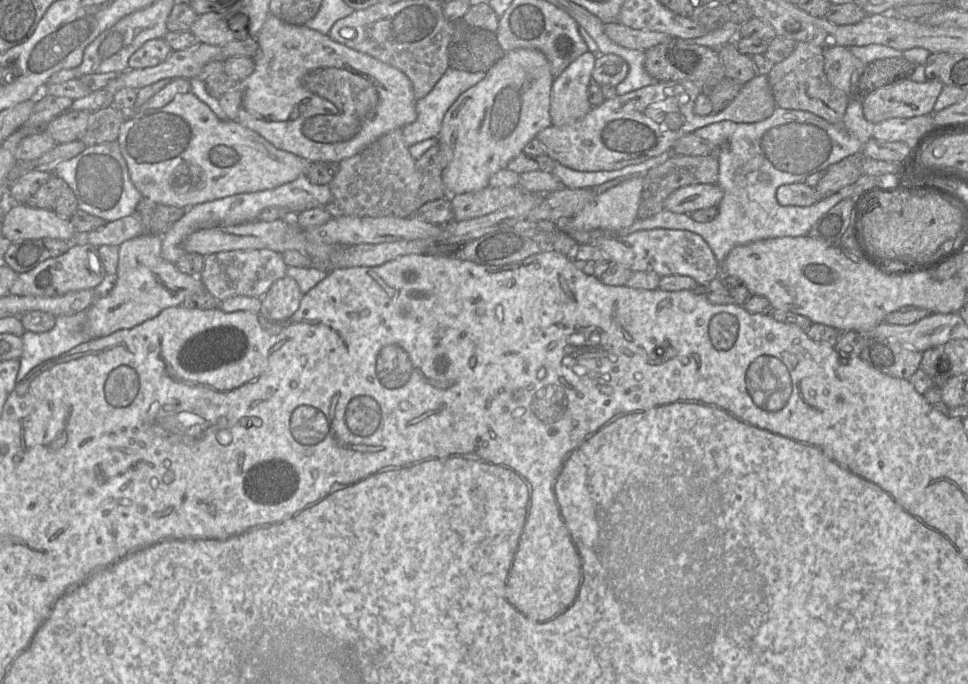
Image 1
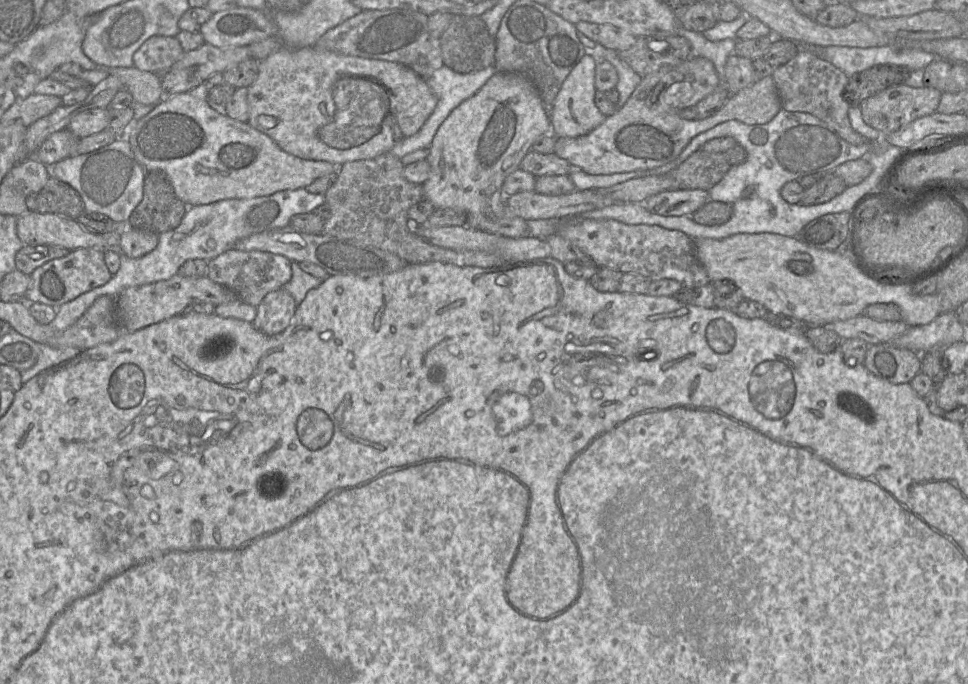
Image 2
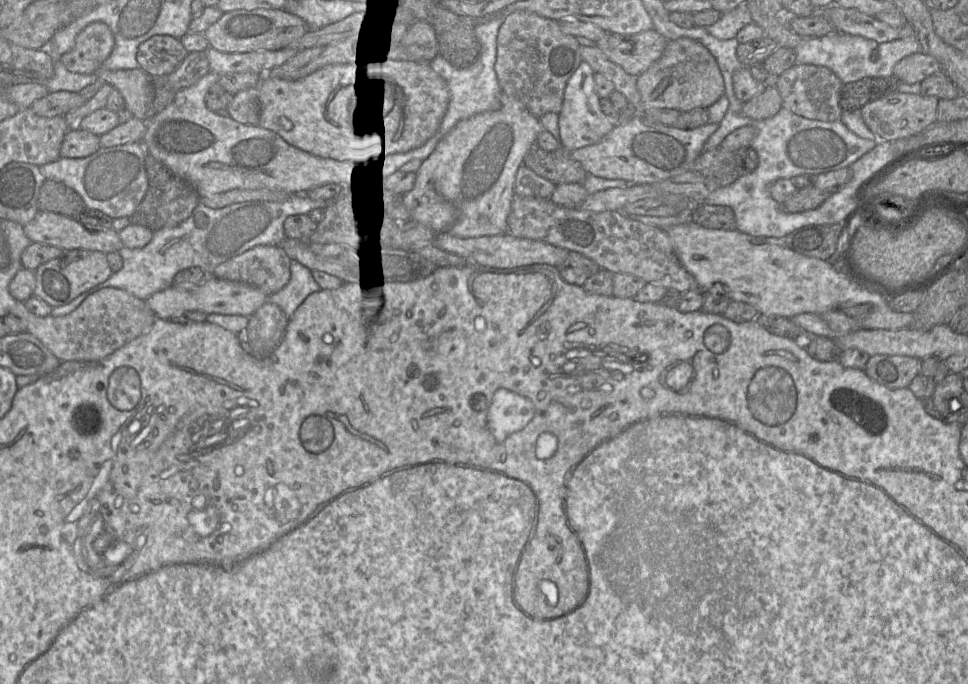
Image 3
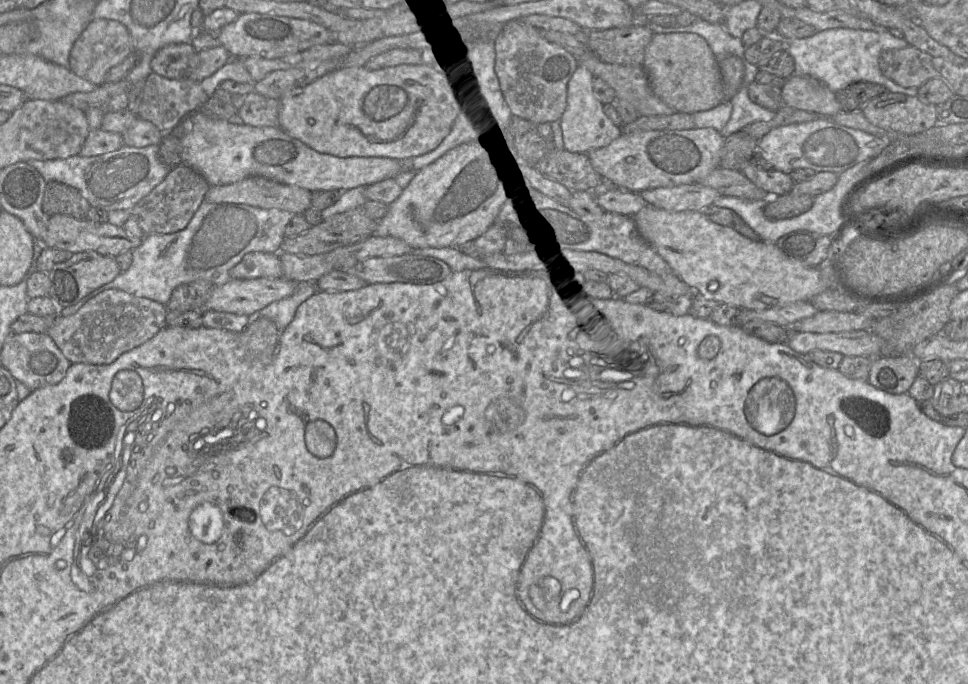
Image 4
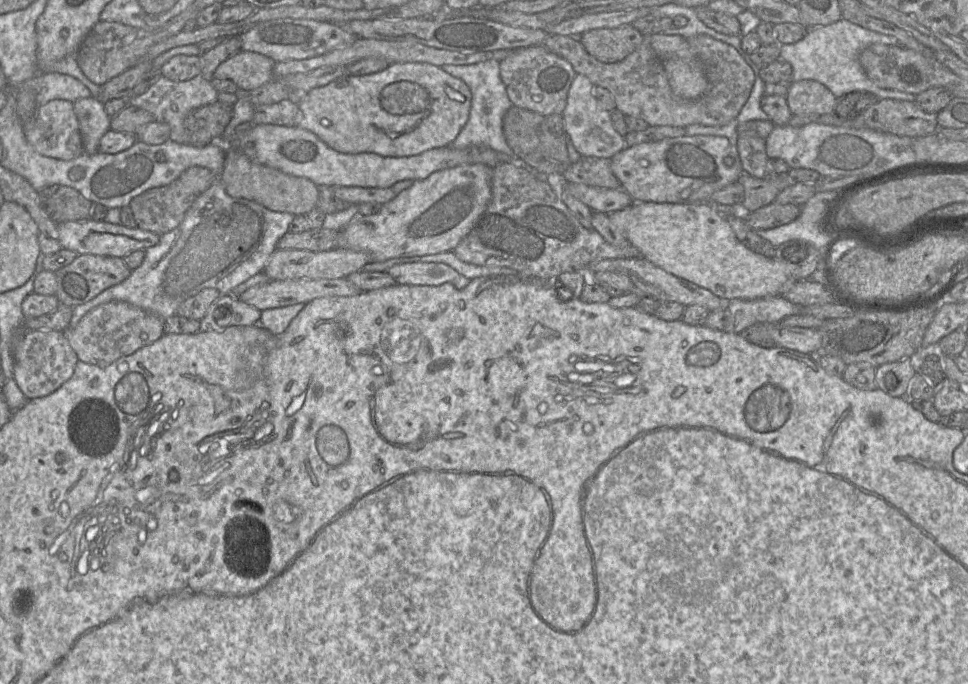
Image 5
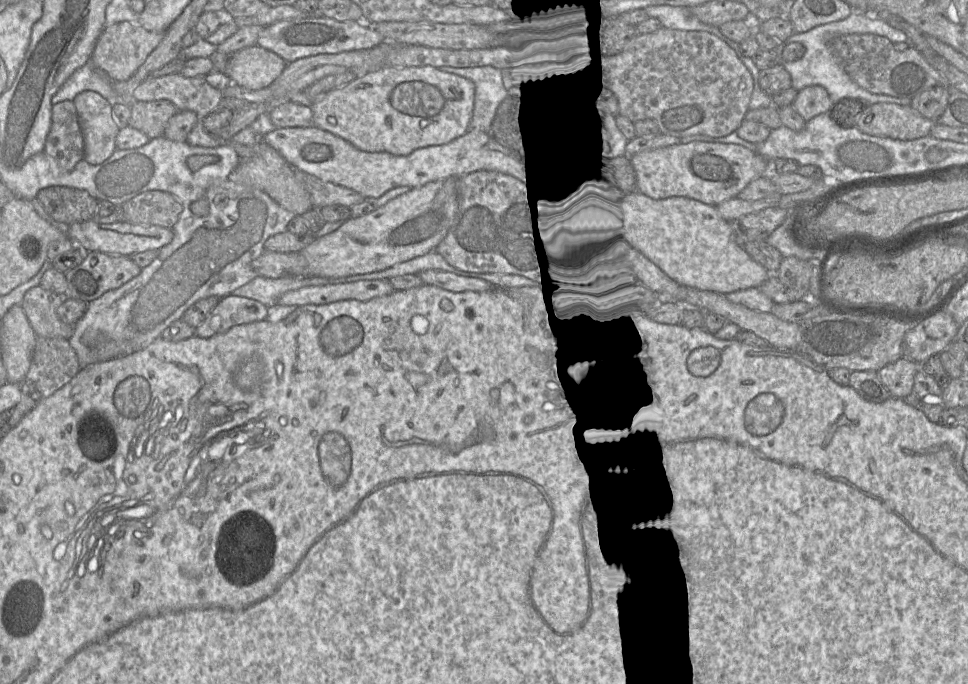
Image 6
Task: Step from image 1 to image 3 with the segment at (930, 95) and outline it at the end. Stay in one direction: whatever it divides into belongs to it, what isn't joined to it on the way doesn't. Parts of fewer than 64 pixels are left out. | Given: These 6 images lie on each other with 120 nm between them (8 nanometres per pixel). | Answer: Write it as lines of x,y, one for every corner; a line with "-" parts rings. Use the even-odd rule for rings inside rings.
891,92
876,100
866,103
861,109
861,117
866,126
877,139
895,141
918,134
937,121
939,99
935,96
921,94

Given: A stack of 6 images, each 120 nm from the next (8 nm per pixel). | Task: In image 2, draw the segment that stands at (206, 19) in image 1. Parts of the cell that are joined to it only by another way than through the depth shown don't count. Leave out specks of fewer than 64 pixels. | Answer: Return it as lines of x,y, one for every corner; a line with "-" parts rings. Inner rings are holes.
235,6
213,13
199,32
206,43
219,48
249,46
277,35
277,27
262,10

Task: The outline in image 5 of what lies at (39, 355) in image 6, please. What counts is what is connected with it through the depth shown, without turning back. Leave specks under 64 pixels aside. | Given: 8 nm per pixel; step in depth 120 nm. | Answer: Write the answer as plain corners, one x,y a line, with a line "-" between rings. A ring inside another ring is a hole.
22,331
13,348
12,378
27,399
41,398
51,394
66,382
73,375
78,361
63,331

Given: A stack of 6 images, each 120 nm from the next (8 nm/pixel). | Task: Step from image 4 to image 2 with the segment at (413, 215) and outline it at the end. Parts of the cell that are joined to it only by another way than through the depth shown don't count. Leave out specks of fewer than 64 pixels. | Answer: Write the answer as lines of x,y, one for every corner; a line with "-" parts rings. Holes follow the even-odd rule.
496,72
477,93
453,109
437,130
427,158
430,176
422,184
424,199
435,209
451,208
463,212
467,217
466,226
471,228
510,238
528,236
529,229
524,219
506,217
502,185
507,176
519,169
533,143
550,132
548,107
530,78
520,73

